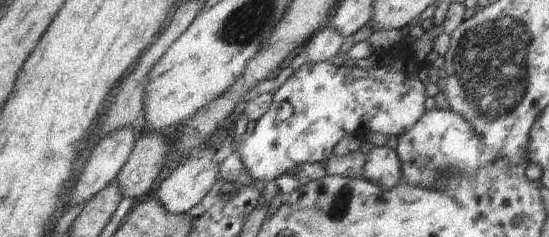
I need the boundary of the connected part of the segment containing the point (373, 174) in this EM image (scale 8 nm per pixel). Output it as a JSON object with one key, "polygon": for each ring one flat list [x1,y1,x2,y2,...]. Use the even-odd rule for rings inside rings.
{"polygon":[[375,147,367,154,368,162,364,168,364,176,370,182,384,186,388,190,396,188,403,180,403,164,397,149]]}

